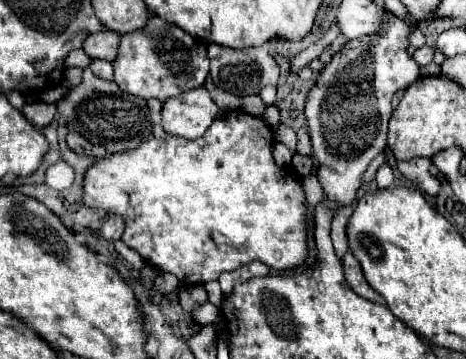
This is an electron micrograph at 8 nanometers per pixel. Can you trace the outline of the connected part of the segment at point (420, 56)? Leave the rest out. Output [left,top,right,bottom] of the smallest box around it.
[413,45,435,67]

